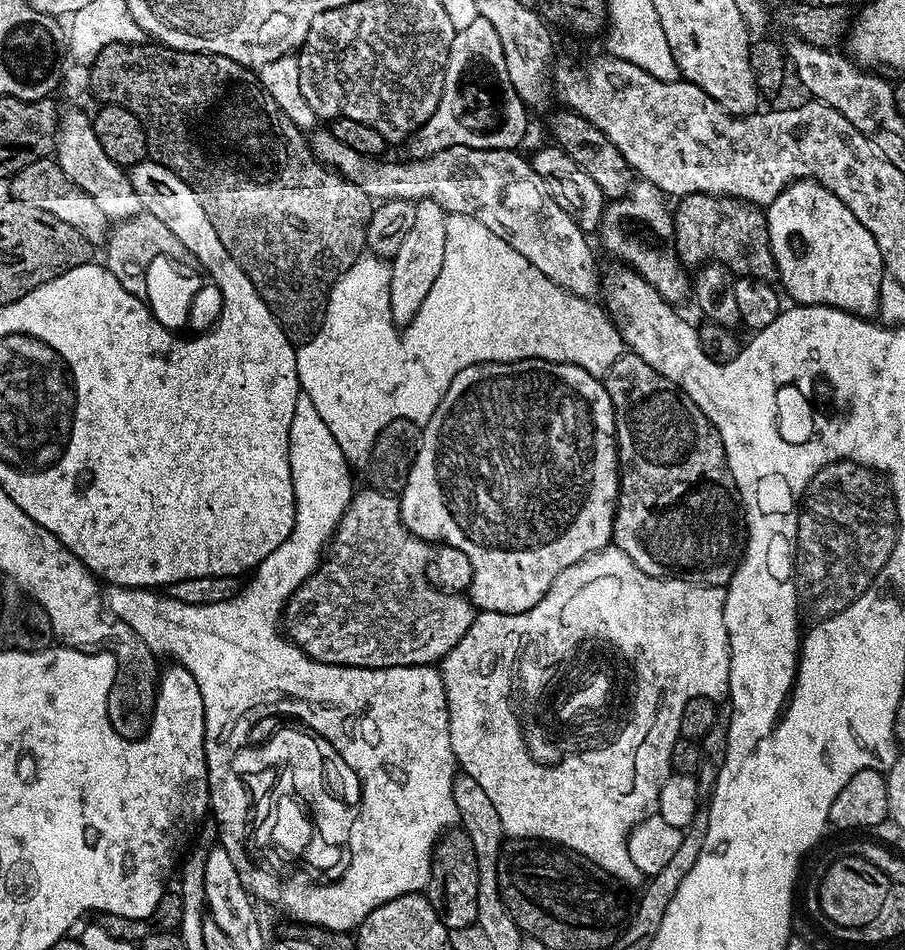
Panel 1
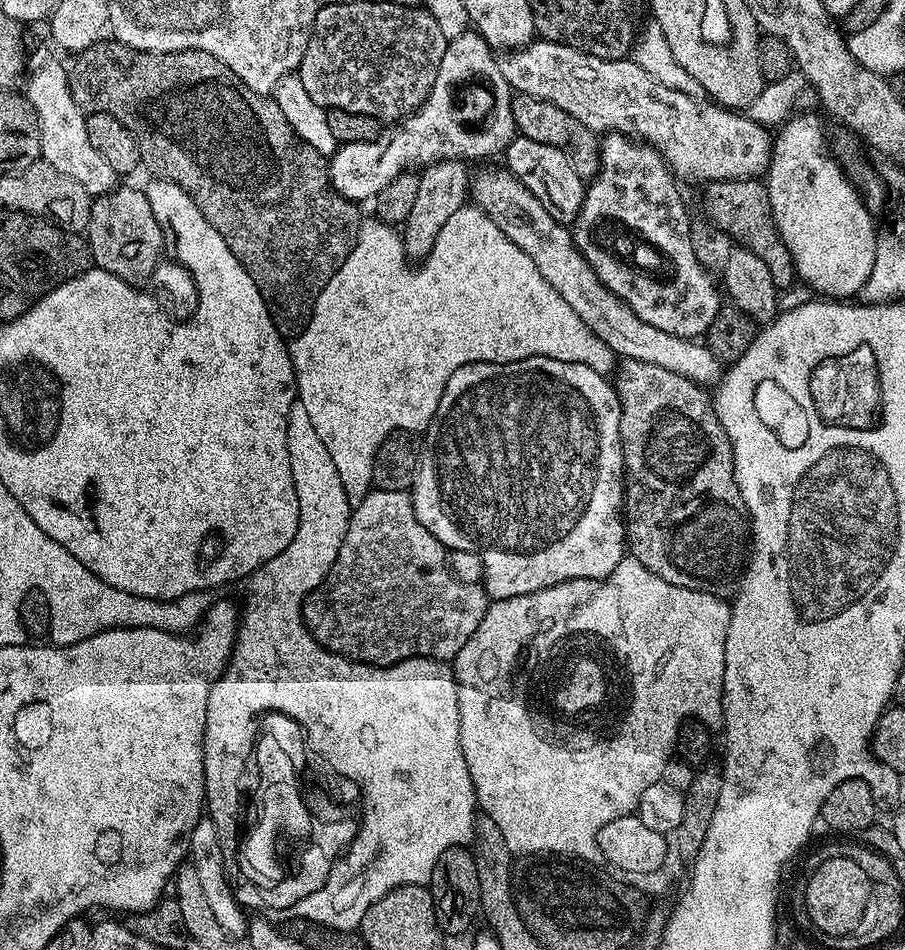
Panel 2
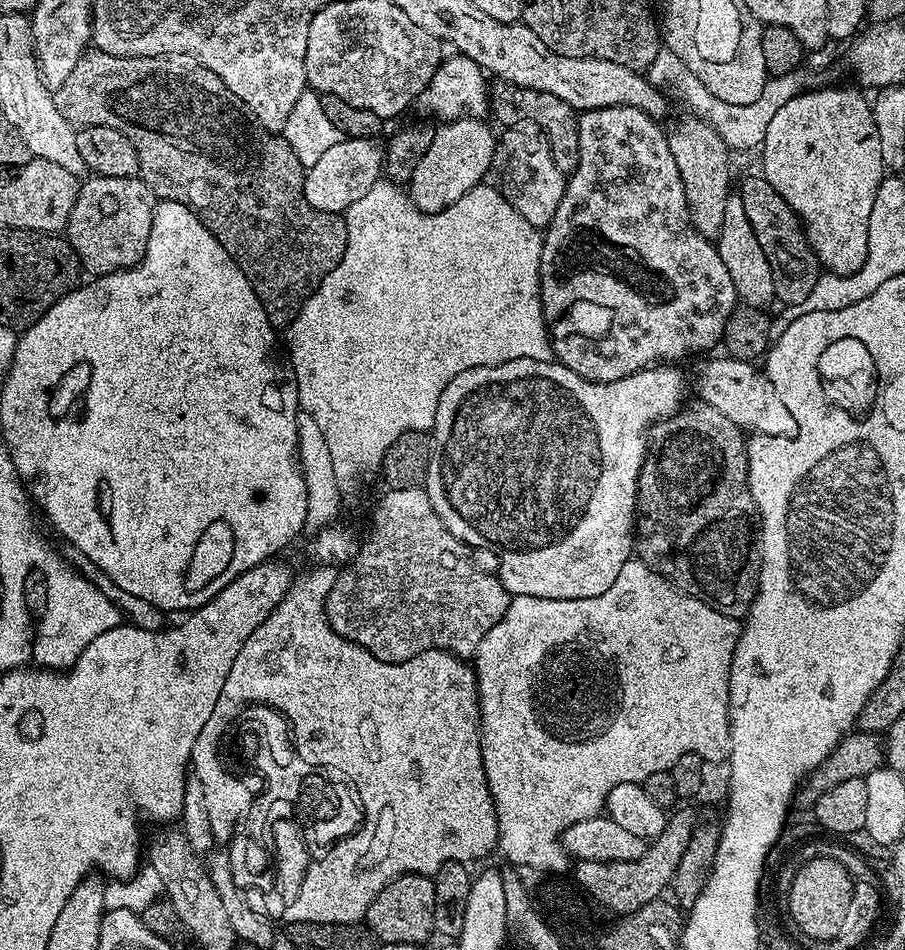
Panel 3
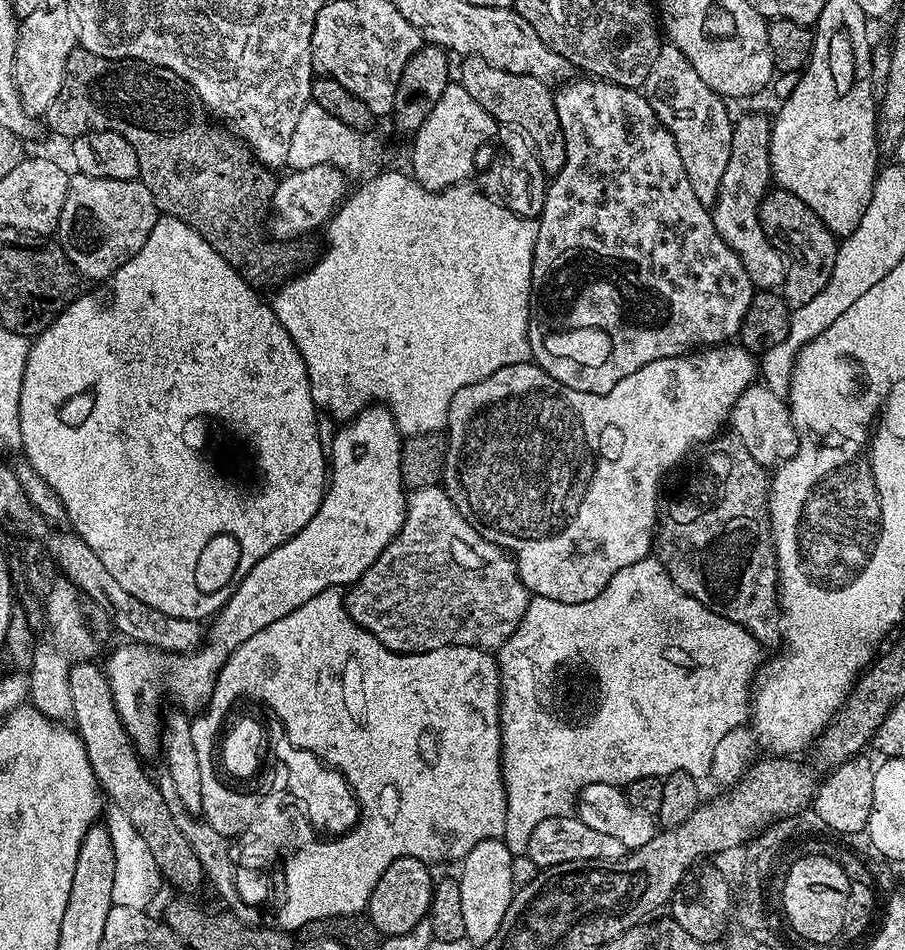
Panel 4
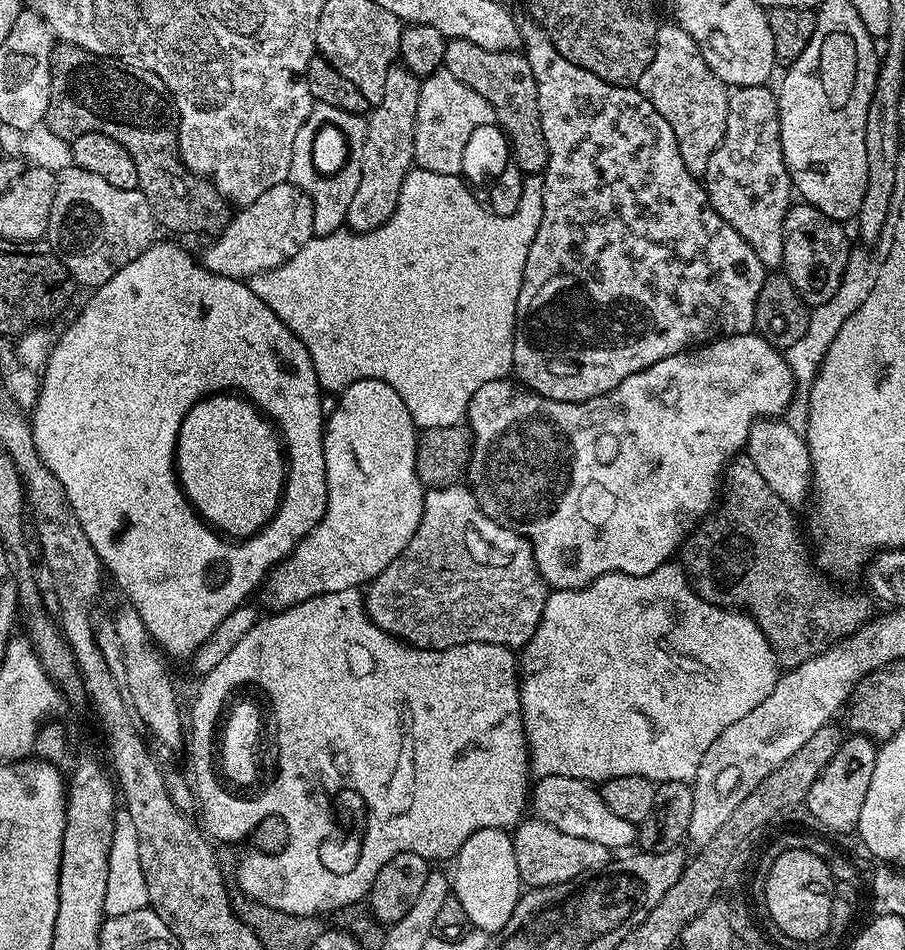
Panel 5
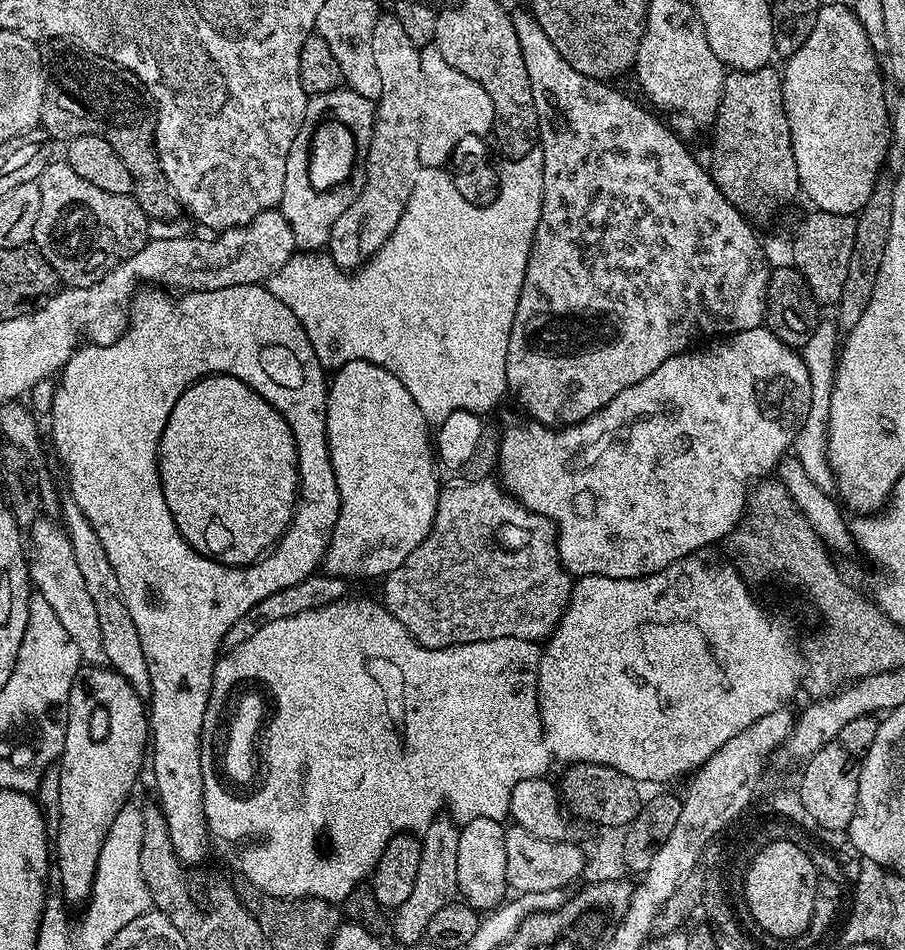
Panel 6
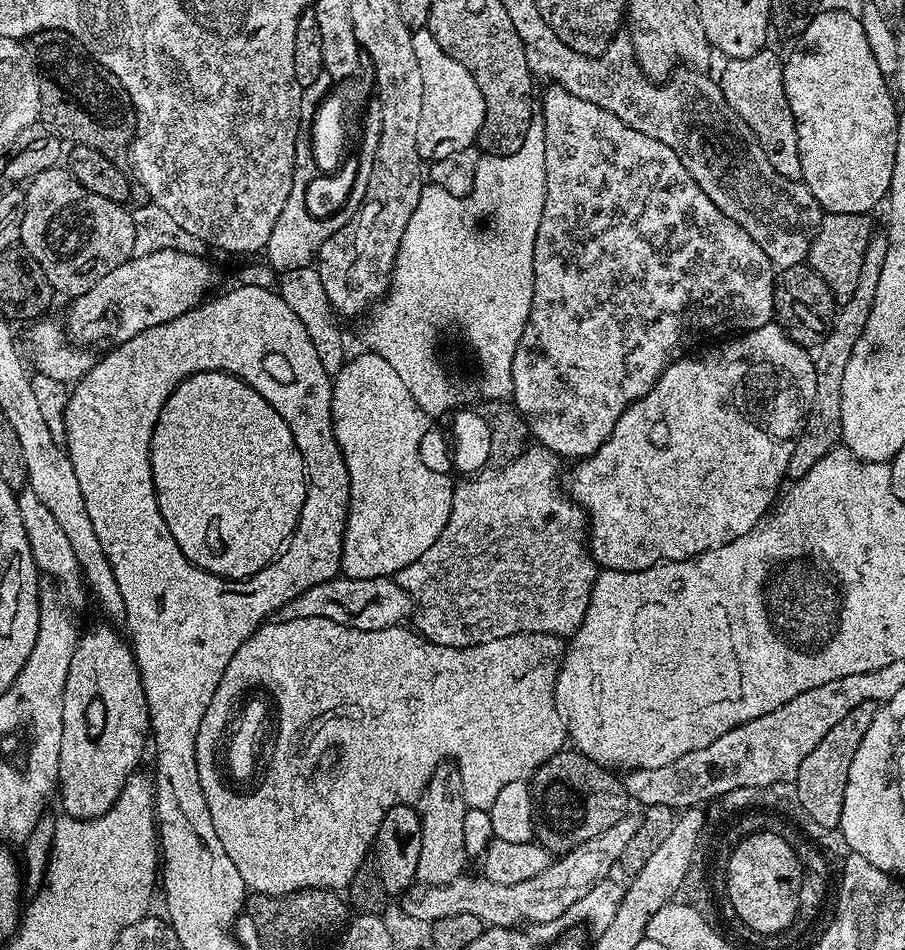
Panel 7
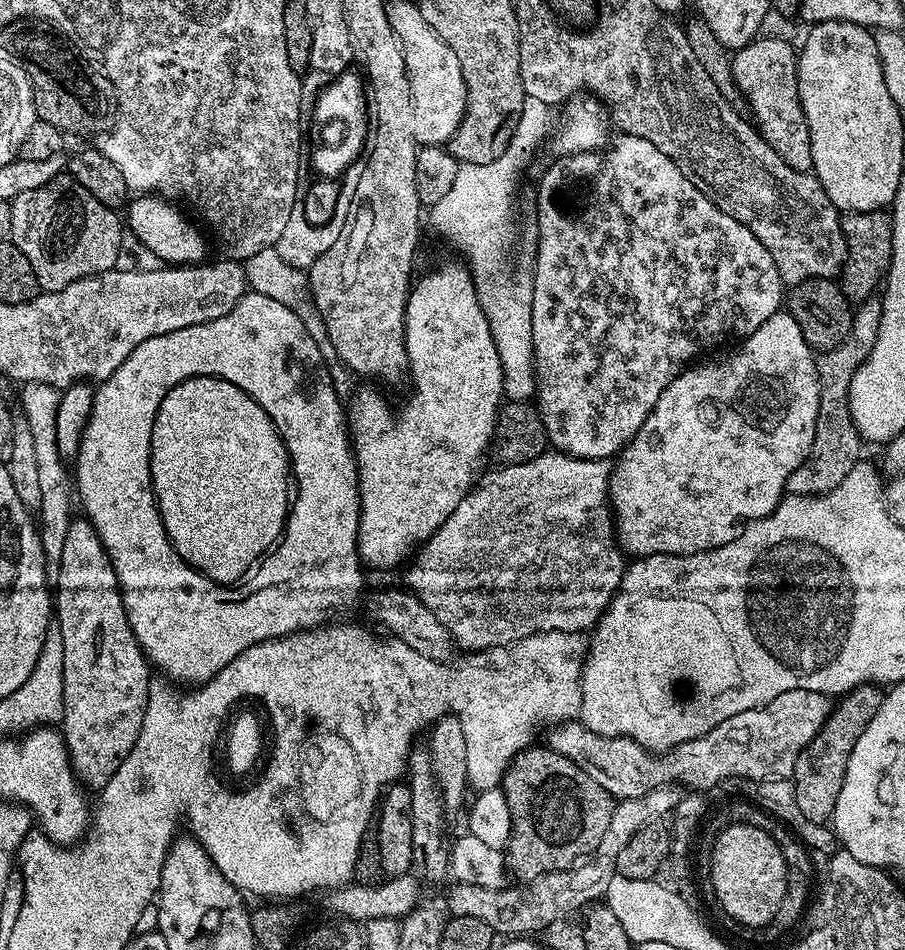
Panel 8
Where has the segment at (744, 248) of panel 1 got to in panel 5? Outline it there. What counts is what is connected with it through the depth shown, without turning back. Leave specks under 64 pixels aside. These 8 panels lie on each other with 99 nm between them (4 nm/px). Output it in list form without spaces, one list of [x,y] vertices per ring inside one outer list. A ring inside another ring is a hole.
[[[796,202],[789,207],[784,219],[782,271],[790,278],[790,282],[794,282],[794,290],[798,290],[804,303],[809,306],[830,301],[838,291],[850,255],[848,236],[844,233],[844,228],[841,221],[830,219],[812,204]]]

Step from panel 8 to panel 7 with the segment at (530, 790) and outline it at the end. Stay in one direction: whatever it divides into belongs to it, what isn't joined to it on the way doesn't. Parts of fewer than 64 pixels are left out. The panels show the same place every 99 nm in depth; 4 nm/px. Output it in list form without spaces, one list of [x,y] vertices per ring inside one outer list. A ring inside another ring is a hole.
[[[561,750],[550,757],[532,773],[530,787],[534,836],[549,854],[563,854],[582,842],[590,842],[590,838],[598,838],[598,834],[610,830],[614,822],[630,812],[630,797],[623,779],[613,769],[575,750]]]

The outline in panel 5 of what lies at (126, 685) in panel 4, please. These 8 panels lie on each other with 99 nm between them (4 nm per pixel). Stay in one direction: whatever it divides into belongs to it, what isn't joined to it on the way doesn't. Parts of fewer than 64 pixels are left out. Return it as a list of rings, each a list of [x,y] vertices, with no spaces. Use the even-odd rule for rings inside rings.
[[[374,378],[356,380],[349,388],[339,393],[338,400],[340,400],[340,405],[333,412],[331,409],[327,413],[324,426],[324,457],[326,458],[326,486],[328,487],[326,514],[318,522],[318,526],[314,526],[314,530],[310,530],[310,534],[306,534],[306,538],[302,538],[302,542],[298,542],[298,546],[294,546],[291,554],[268,573],[268,579],[262,585],[265,604],[263,607],[265,609],[267,609],[266,607],[268,610],[292,608],[295,604],[301,604],[315,596],[334,594],[334,590],[350,590],[371,584],[373,580],[378,578],[378,574],[382,574],[382,570],[386,570],[386,566],[390,566],[390,562],[394,562],[394,558],[398,558],[398,554],[402,554],[402,550],[406,550],[410,538],[414,538],[414,534],[422,522],[426,489],[416,473],[418,429],[416,423],[410,418],[410,410],[406,410],[406,402],[402,402],[402,398],[398,398],[394,386],[386,386],[386,382]]]

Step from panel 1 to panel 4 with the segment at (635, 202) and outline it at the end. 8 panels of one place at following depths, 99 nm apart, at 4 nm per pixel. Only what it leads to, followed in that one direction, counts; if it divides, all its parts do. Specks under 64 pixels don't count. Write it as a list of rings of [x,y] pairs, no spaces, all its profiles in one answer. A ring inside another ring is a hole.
[[[599,78],[580,79],[584,80],[573,79],[561,87],[564,88],[561,92],[555,93],[558,122],[566,142],[566,162],[560,173],[551,177],[538,217],[538,238],[534,242],[532,289],[528,303],[528,341],[532,351],[531,359],[546,374],[550,374],[550,378],[562,382],[562,386],[570,386],[570,390],[606,394],[614,390],[622,378],[630,378],[634,370],[642,370],[642,366],[650,366],[650,362],[719,346],[739,337],[742,318],[746,318],[746,310],[750,310],[754,289],[738,254],[734,254],[734,250],[722,242],[722,234],[718,234],[714,226],[709,205],[698,202],[690,186],[690,178],[686,178],[686,166],[682,166],[678,146],[674,146],[670,130],[666,130],[654,110],[650,110],[650,102],[643,91],[623,88]]]

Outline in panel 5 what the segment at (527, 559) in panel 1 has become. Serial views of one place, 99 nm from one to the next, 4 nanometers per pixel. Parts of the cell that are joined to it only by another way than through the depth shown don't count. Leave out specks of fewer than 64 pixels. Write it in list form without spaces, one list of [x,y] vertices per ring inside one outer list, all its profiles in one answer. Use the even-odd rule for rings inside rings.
[[[755,334],[710,340],[706,344],[689,348],[687,352],[662,358],[662,362],[654,362],[654,366],[638,374],[630,374],[630,378],[614,386],[614,390],[582,402],[551,400],[508,378],[486,382],[486,386],[480,387],[468,403],[466,427],[471,433],[471,452],[468,455],[466,484],[476,495],[481,512],[528,539],[534,562],[549,589],[584,588],[607,572],[621,572],[631,576],[650,574],[658,570],[658,566],[669,563],[675,557],[672,555],[675,554],[676,547],[678,552],[685,543],[684,535],[691,530],[692,524],[698,523],[711,508],[713,511],[724,469],[735,456],[745,451],[753,424],[761,418],[776,418],[785,413],[794,392],[795,379],[785,360],[785,353]]]

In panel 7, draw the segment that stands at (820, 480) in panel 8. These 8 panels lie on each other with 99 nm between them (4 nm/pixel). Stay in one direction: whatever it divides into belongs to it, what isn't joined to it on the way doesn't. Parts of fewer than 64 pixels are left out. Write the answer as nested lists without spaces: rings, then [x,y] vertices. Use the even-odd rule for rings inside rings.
[[[884,230],[873,231],[870,242],[866,246],[866,254],[862,257],[862,270],[859,271],[858,287],[854,294],[846,298],[836,309],[836,317],[832,323],[832,329],[822,338],[822,342],[814,349],[814,402],[808,411],[808,417],[804,420],[804,428],[800,431],[800,437],[796,440],[794,454],[788,463],[788,476],[792,480],[802,478],[818,458],[825,456],[831,448],[837,447],[842,440],[842,378],[846,374],[846,362],[850,362],[850,354],[854,354],[854,342],[862,338],[862,330],[866,330],[866,322],[870,318],[870,306],[874,306],[874,293],[878,291],[878,278],[882,274],[882,262],[886,262],[886,250],[888,249],[888,234]]]

